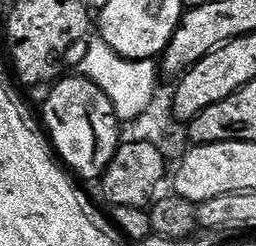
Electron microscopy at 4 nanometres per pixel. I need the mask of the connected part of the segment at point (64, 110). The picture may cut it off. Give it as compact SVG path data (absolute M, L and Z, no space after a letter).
M61 76L47 90L48 98L44 101L44 125L48 128L49 137L47 140L55 156L73 174L76 172L78 176L85 177L88 181L99 182L110 159L114 159L116 149L122 143L122 136L120 137L122 122L116 115L114 103L110 103L102 87L94 84L89 77L75 76Z

